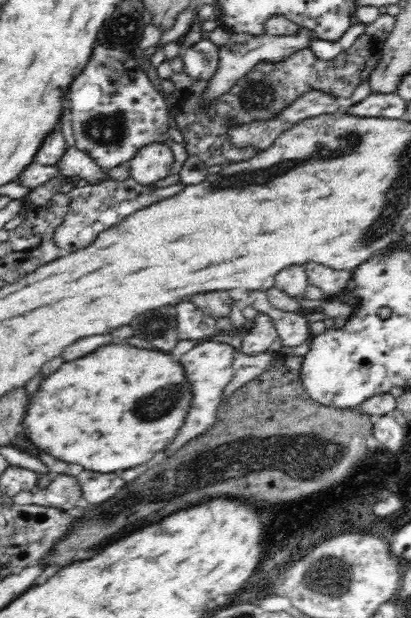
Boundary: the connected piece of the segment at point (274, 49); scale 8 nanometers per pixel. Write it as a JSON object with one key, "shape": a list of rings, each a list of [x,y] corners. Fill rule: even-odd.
{"shape":[[[298,25],[298,29],[294,33],[282,35],[268,35],[265,33],[255,34],[247,33],[247,31],[233,31],[230,39],[219,48],[219,64],[213,74],[213,78],[209,79],[209,86],[205,90],[205,94],[201,98],[207,101],[208,104],[213,97],[218,97],[220,94],[227,92],[239,78],[247,71],[253,70],[257,63],[265,63],[267,61],[280,61],[285,57],[292,55],[295,51],[309,48],[316,40],[315,31],[309,27]]]}

